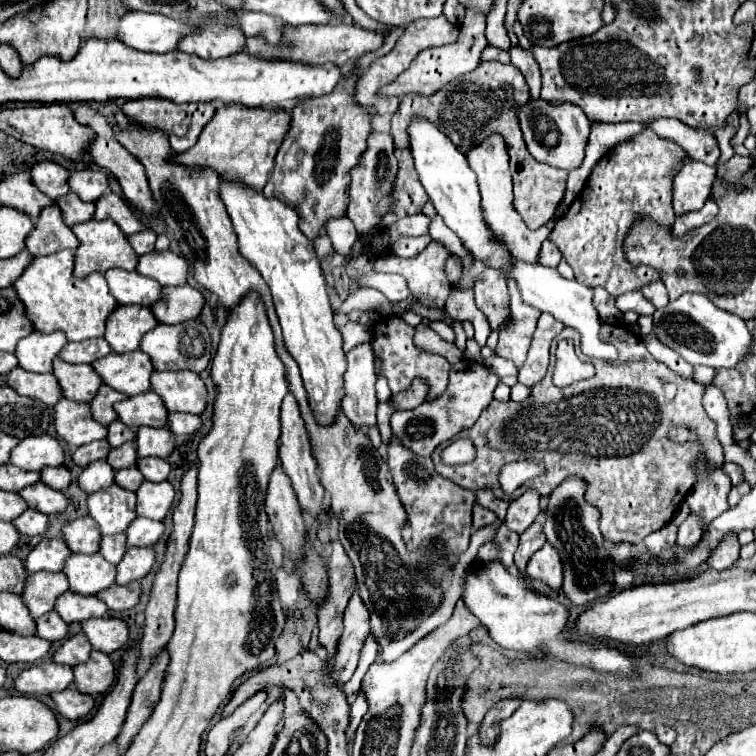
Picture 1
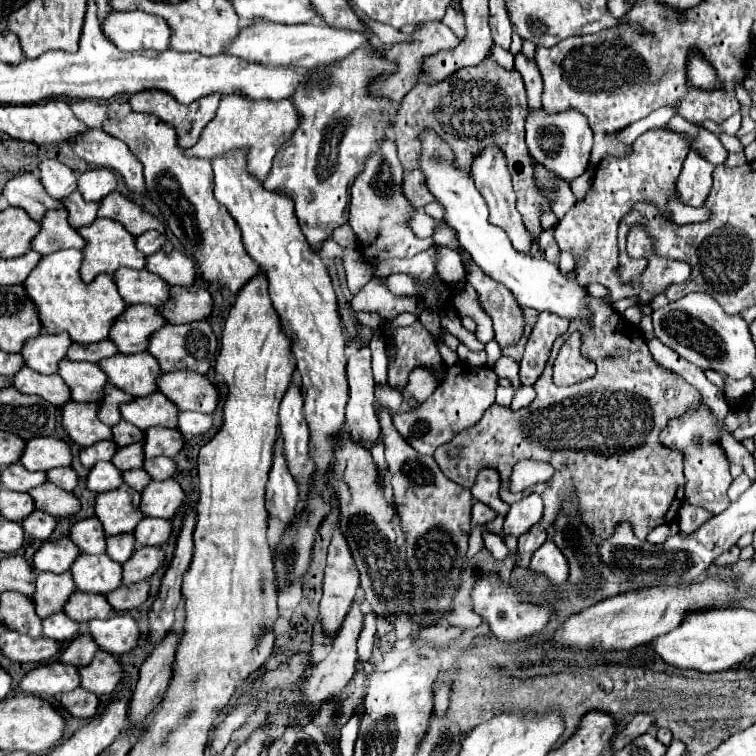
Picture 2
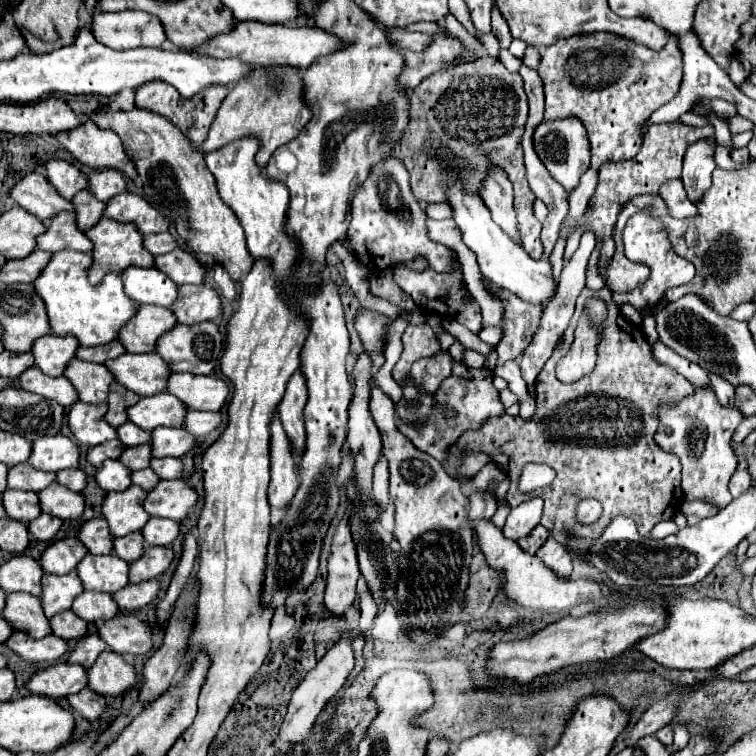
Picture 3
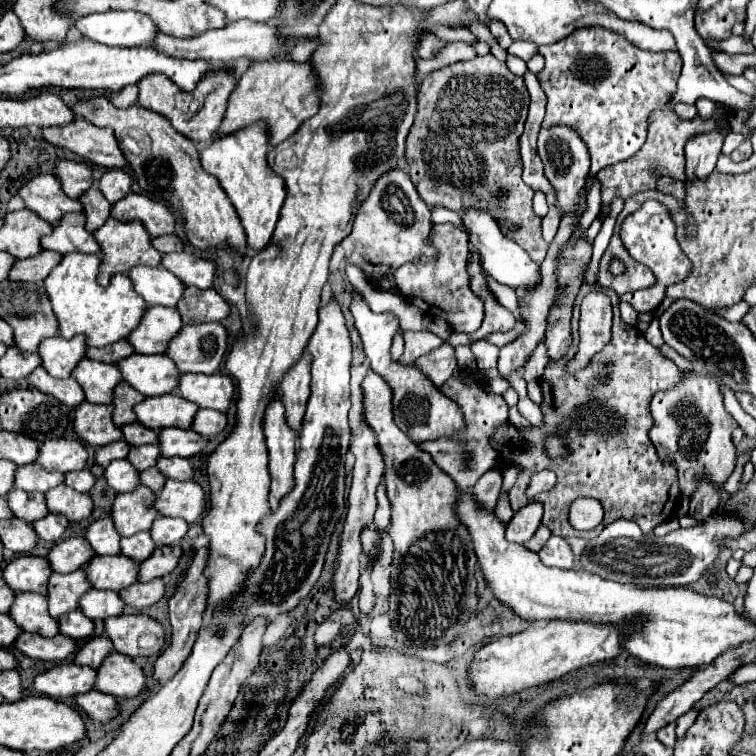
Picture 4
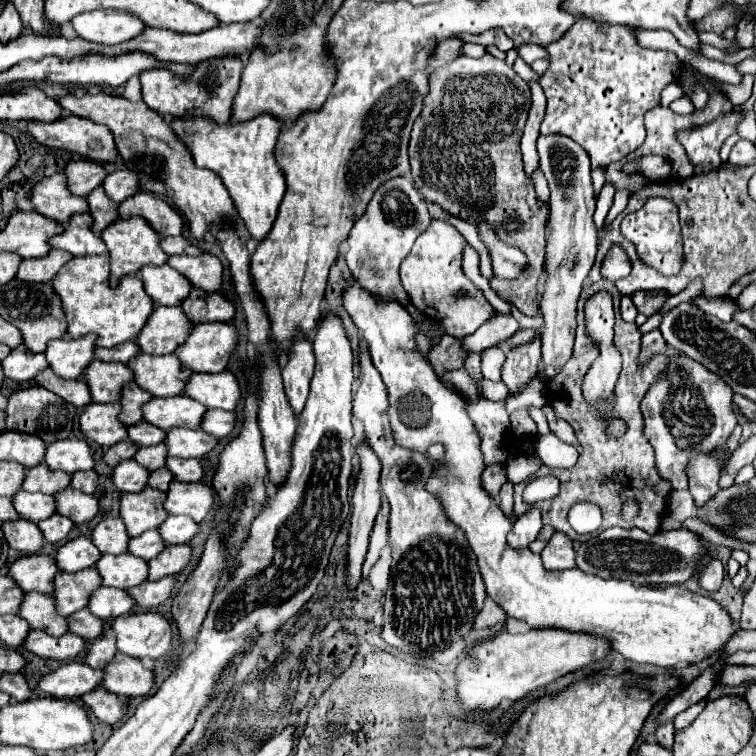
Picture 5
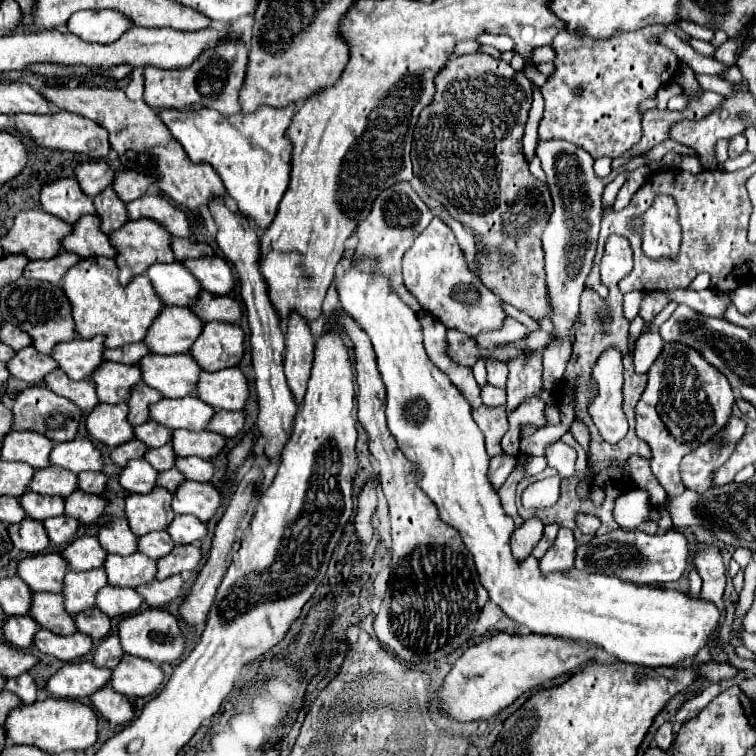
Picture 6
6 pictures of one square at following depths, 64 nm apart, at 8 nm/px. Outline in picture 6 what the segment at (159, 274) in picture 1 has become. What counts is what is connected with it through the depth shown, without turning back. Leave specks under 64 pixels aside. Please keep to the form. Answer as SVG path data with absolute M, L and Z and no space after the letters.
M208 256L200 260L184 260L182 262L194 276L200 280L200 286L212 294L228 294L234 286L234 276L230 264L220 256Z

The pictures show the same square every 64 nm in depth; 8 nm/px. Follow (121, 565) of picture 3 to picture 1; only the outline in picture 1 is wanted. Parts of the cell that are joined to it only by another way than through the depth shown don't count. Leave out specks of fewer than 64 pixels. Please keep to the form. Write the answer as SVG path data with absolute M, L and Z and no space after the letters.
M72 554L64 562L62 572L66 574L72 592L96 594L114 584L116 566L106 562L100 554Z

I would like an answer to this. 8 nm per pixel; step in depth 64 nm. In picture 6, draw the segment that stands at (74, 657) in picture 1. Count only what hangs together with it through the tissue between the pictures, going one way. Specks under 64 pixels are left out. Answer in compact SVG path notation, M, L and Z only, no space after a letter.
M108 636L104 640L100 640L96 646L94 646L94 658L92 662L96 666L102 666L102 668L114 668L122 656L122 648L120 648L120 642L118 642L118 636Z

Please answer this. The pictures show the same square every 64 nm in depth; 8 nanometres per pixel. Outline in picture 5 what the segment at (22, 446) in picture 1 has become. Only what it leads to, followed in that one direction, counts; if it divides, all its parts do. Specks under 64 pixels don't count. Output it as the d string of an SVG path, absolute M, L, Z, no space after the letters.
M64 438L48 444L44 454L44 464L48 464L48 468L52 470L62 470L68 474L94 468L90 446L86 444L86 440L78 438Z

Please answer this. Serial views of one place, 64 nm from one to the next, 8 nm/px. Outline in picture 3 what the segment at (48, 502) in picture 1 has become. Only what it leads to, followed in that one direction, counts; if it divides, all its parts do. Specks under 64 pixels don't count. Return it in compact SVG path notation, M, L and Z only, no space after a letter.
M52 482L48 488L38 492L40 508L42 512L48 512L52 516L58 516L62 520L66 518L80 518L84 510L84 498L78 492L72 492L58 482Z

